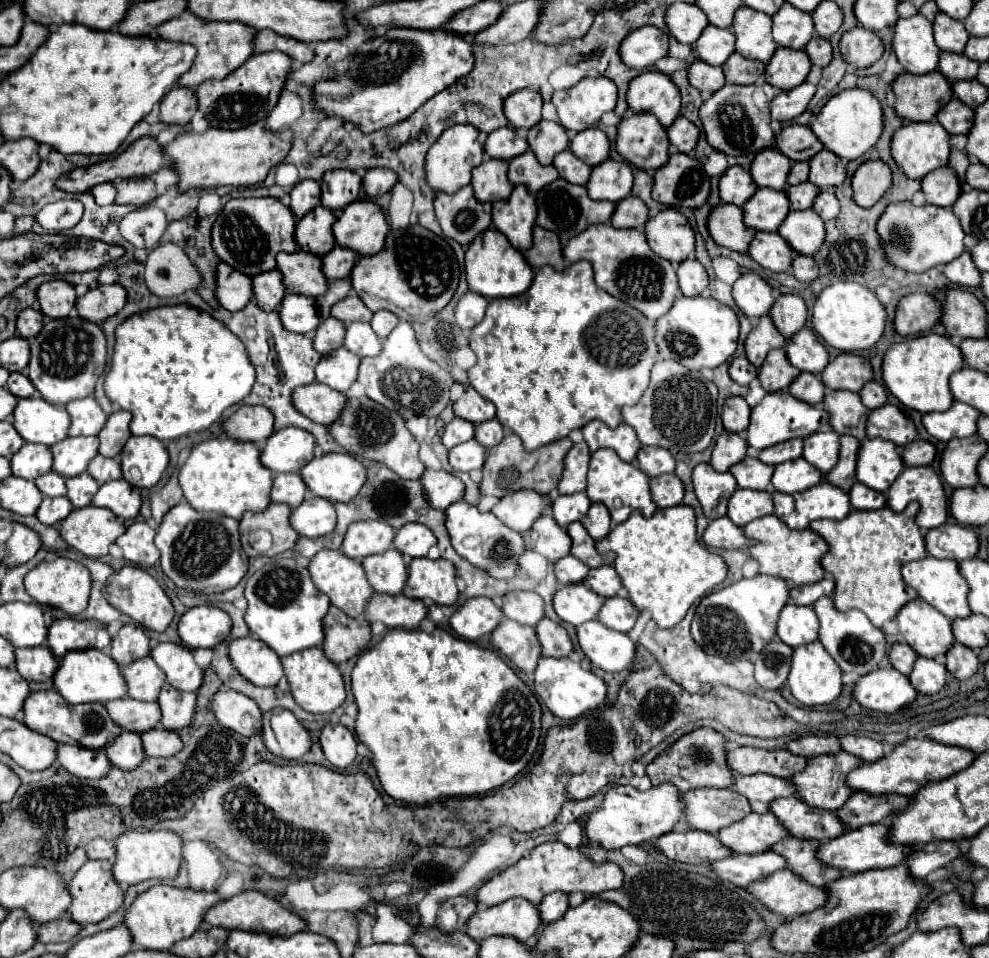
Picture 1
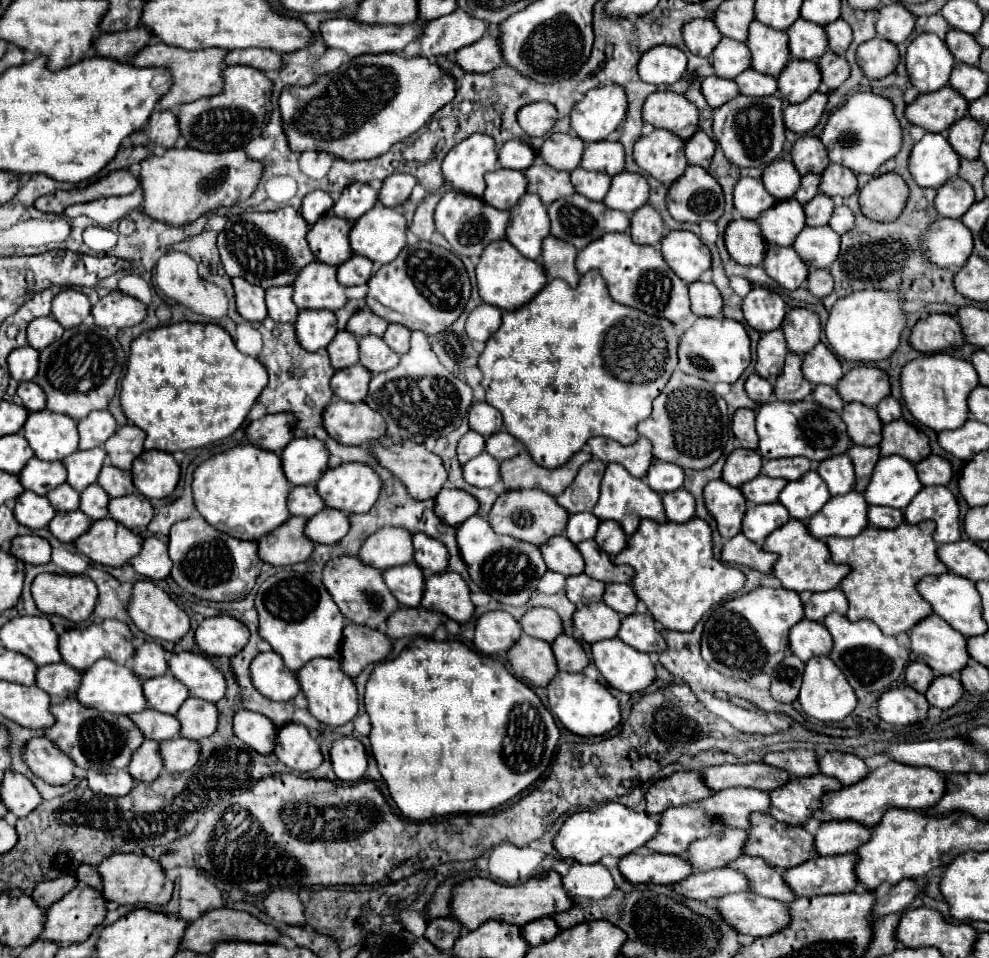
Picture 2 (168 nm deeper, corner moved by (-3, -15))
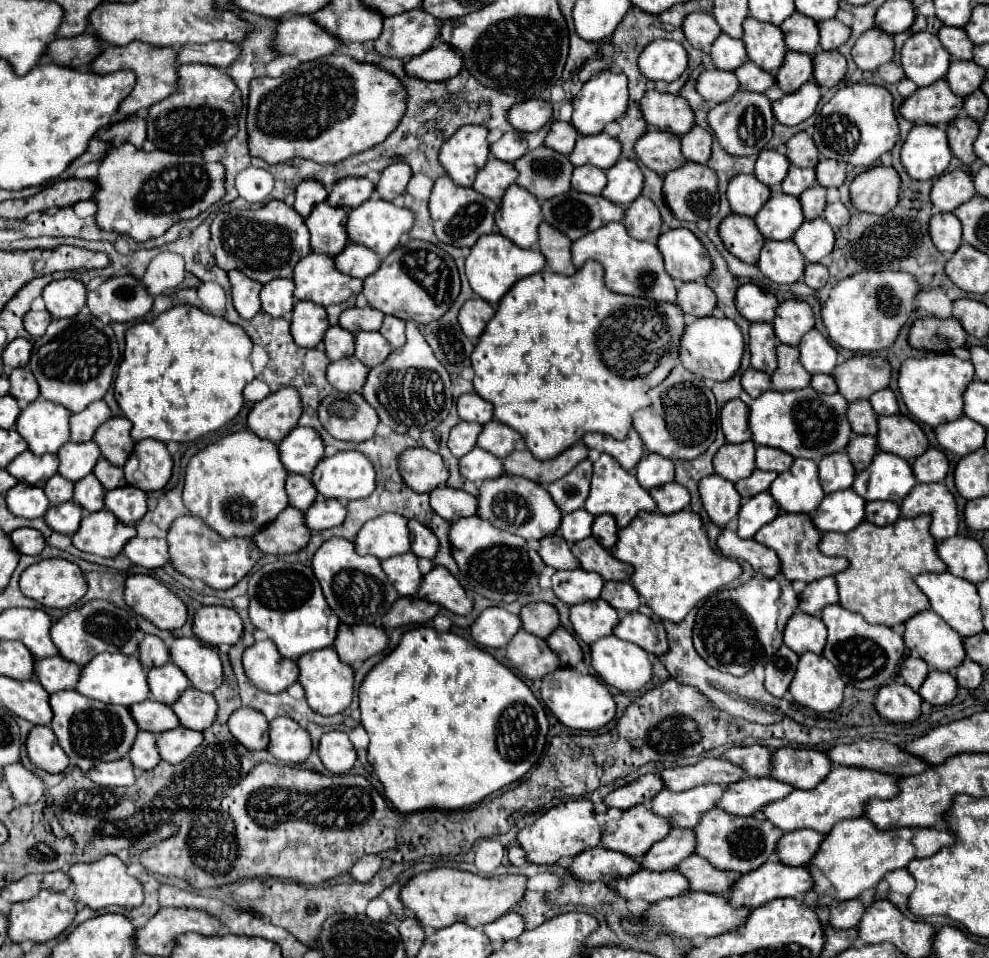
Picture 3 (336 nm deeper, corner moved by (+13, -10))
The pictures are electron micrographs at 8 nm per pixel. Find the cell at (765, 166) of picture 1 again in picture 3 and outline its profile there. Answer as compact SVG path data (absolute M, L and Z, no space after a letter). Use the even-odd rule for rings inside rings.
M764 149L764 151L760 151L760 155L758 155L754 175L756 175L756 179L758 179L760 183L764 183L766 187L776 189L776 187L784 181L786 173L788 173L788 167L790 167L790 161L788 161L786 155L778 153L778 151L774 151L774 149Z

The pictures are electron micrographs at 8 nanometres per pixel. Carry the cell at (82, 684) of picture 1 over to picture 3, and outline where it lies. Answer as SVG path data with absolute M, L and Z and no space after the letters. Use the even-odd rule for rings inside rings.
M100 653L82 669L82 677L78 681L76 691L90 699L98 699L110 705L130 707L134 703L146 701L150 697L150 687L146 681L146 671L136 655L120 655L120 653Z

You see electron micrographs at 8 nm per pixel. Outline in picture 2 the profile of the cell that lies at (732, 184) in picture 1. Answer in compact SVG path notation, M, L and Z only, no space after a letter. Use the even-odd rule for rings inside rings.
M740 178L734 186L734 208L746 220L756 220L764 210L772 208L776 198L770 196L756 178Z

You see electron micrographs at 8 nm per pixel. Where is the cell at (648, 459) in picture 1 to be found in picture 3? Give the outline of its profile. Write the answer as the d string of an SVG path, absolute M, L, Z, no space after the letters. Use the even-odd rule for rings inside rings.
M644 453L636 467L636 477L644 489L666 485L674 481L674 461L664 459L656 453Z

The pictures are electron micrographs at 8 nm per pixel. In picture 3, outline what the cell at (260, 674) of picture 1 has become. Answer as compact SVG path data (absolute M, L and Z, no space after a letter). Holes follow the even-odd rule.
M270 639L258 641L244 651L244 671L248 679L266 693L286 691L298 681L296 661L284 659Z

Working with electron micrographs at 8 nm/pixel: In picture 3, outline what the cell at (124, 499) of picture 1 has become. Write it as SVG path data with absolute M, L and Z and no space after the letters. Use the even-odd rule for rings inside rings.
M130 485L106 491L104 503L106 503L106 509L112 511L122 523L136 523L148 511L146 493Z

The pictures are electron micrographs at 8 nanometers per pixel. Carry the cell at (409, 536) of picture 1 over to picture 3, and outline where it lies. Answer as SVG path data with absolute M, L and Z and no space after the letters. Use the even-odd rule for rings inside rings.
M412 519L408 523L408 527L410 527L410 535L412 535L412 553L420 559L422 557L424 559L434 559L438 549L440 549L440 543L438 543L434 531L430 527L422 525L416 519Z

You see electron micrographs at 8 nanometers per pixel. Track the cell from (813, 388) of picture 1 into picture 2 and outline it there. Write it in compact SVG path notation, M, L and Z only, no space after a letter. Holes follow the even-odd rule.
M826 384L814 386L814 390L812 390L810 396L812 396L812 400L816 400L816 404L820 404L824 408L832 408L834 412L840 412L842 406L844 406L844 402L838 396L838 392L836 392L834 386L826 386Z

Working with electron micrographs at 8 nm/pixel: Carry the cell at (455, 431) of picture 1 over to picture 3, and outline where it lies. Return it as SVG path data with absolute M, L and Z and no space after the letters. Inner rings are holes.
M460 421L452 431L450 431L450 439L448 439L448 447L454 453L454 457L464 457L468 451L472 451L476 447L478 435L482 431L480 423L468 423L468 421Z

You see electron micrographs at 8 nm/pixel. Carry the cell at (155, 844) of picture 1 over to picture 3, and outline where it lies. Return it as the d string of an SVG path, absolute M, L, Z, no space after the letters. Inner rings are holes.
M106 855L94 863L72 865L68 869L68 877L72 879L72 885L76 889L76 901L84 903L86 907L90 907L94 911L106 909L110 905L120 905L120 907L132 909L132 907L140 907L144 901L140 881L126 873L126 865L116 855Z

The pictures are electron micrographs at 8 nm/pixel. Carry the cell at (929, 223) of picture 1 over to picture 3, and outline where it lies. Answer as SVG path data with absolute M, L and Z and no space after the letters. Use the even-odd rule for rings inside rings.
M936 213L930 219L930 235L942 253L954 253L962 243L962 225L954 213Z

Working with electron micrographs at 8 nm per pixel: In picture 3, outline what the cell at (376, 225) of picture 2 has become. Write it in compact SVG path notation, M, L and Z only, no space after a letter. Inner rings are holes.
M372 197L372 199L364 201L362 205L358 205L356 209L350 211L350 215L348 215L348 237L352 243L362 243L368 249L376 251L384 259L392 253L392 249L398 247L400 237L404 233L408 233L412 229L412 225L414 225L414 213L410 209L396 207L390 201Z

